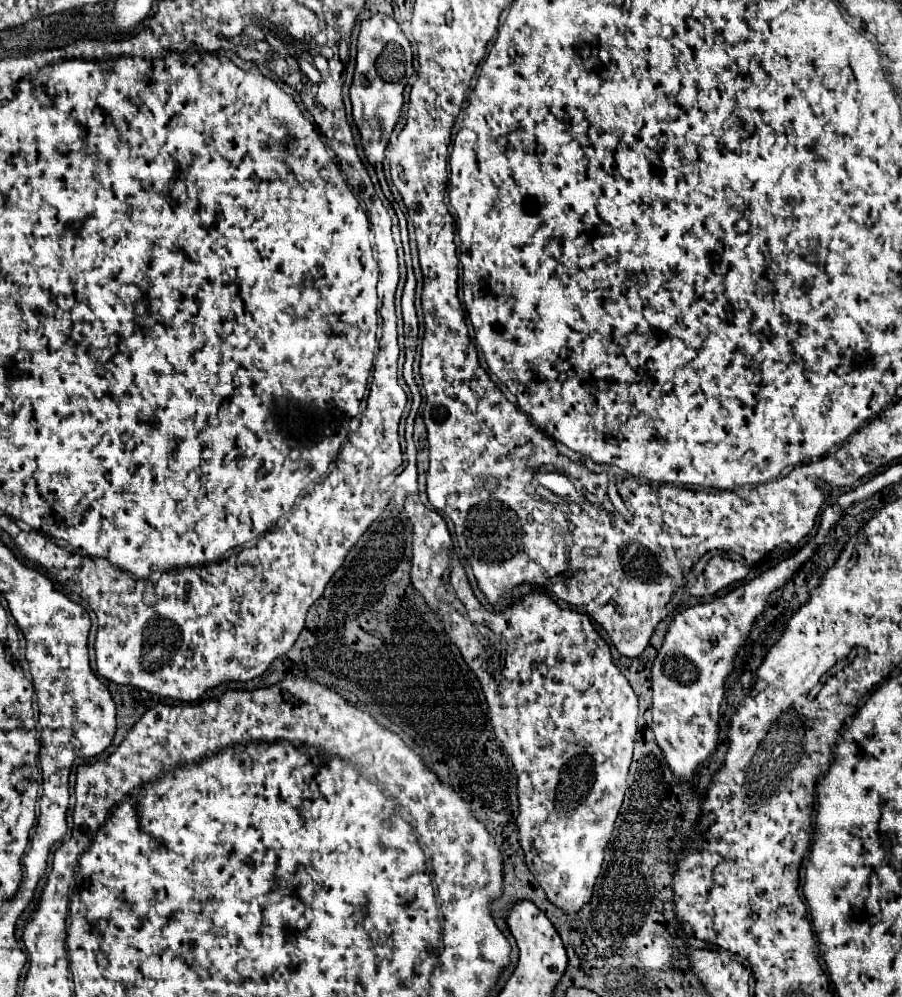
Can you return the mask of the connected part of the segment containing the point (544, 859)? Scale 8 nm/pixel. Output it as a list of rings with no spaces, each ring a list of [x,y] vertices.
[[[416,481],[402,483],[404,489],[410,489],[404,509],[414,529],[412,585],[420,591],[420,577],[426,577],[426,601],[438,613],[444,631],[460,647],[464,661],[476,673],[490,707],[494,733],[518,771],[520,815],[516,823],[530,871],[554,905],[566,913],[576,913],[592,897],[592,887],[602,869],[604,847],[612,835],[624,799],[636,739],[636,693],[612,663],[610,647],[594,629],[588,615],[560,609],[544,593],[530,593],[504,611],[486,611],[474,597],[462,563],[454,557],[452,539],[444,519],[436,511],[424,507],[418,497]]]

